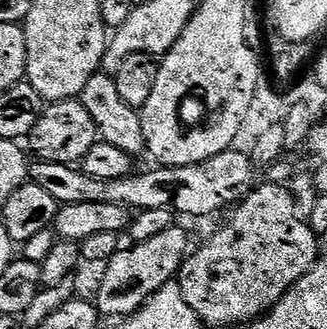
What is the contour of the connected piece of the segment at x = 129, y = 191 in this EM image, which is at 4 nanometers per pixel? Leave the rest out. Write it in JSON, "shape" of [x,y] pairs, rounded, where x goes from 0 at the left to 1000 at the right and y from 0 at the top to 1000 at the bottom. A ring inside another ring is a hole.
{"shape":[[[700,450],[645,483],[602,498],[477,505],[443,526],[404,526],[376,544],[303,547],[263,532],[232,505],[104,486],[89,505],[98,559],[156,581],[177,620],[217,614],[321,614],[376,623],[428,641],[462,629],[520,632],[532,623],[667,623],[676,638],[713,608],[719,587],[755,565],[780,523],[771,474],[758,462]]]}

